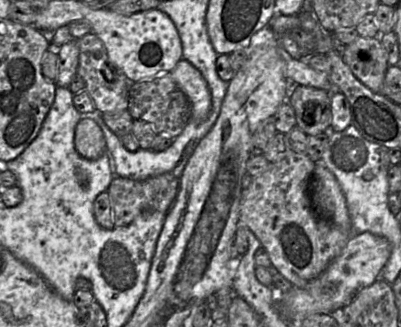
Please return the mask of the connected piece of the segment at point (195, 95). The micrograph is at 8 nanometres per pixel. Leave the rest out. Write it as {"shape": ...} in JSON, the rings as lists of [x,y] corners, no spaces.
{"shape":[[[181,59],[170,75],[189,101],[191,119],[204,120],[210,112],[212,99],[201,72],[187,60]]]}

